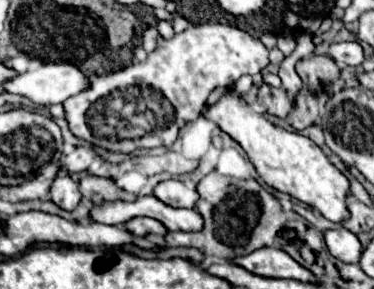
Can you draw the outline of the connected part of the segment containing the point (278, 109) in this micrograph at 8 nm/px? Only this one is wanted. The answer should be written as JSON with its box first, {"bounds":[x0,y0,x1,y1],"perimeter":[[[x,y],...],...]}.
{"bounds":[258,85,292,119],"perimeter":[[[262,85],[260,87],[260,93],[258,93],[258,103],[262,105],[262,109],[270,115],[276,115],[280,119],[286,119],[286,115],[290,113],[292,109],[292,101],[288,99],[286,91],[280,87],[270,87],[270,85]]]}

